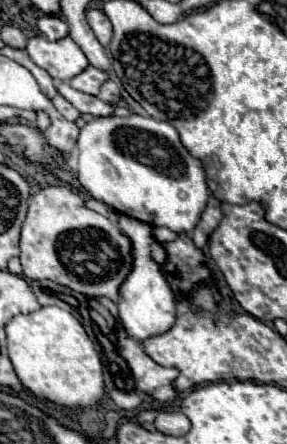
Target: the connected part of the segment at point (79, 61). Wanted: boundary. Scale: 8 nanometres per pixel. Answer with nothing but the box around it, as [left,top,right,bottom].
[27,37,89,81]

